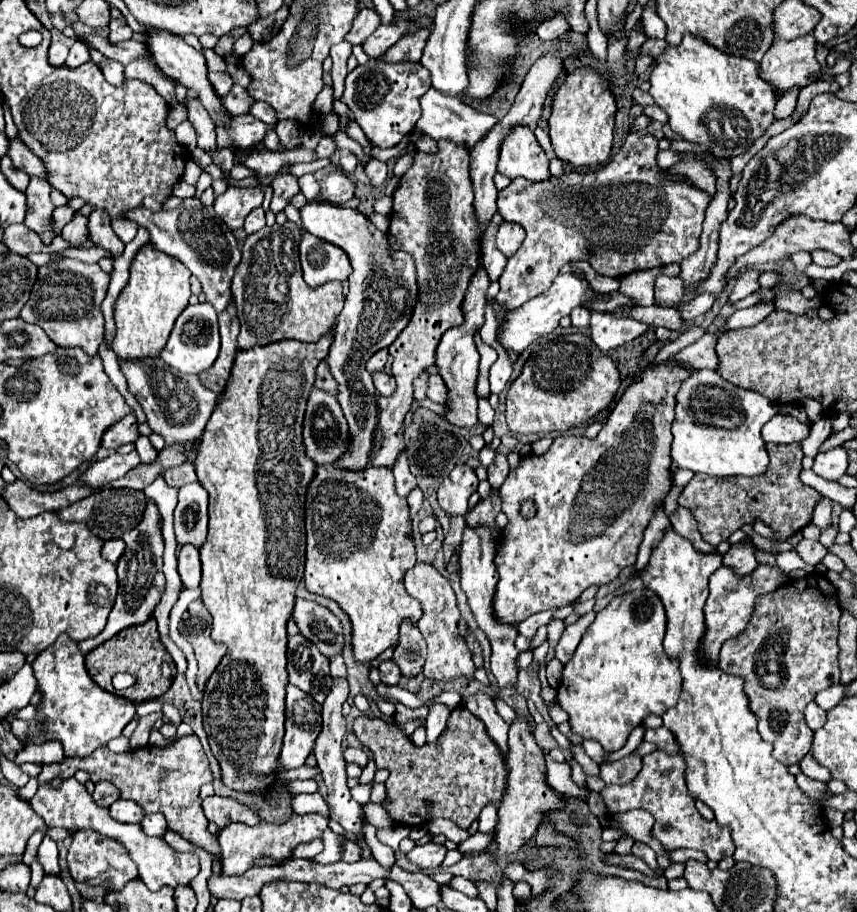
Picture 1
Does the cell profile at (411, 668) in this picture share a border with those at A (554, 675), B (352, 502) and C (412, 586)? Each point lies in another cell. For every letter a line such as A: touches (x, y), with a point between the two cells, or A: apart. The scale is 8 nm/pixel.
A: apart
B: touches (400, 629)
C: touches (426, 645)

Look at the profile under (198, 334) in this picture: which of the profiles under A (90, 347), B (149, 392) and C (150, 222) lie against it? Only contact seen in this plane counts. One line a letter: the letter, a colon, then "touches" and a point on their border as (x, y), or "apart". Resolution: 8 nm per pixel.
A: apart
B: touches (176, 369)
C: touches (212, 305)

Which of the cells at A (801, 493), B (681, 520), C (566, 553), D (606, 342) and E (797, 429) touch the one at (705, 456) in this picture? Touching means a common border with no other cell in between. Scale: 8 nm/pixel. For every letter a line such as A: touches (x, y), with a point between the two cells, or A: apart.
A: touches (740, 475)
B: apart
C: touches (674, 414)
D: apart
E: touches (763, 425)

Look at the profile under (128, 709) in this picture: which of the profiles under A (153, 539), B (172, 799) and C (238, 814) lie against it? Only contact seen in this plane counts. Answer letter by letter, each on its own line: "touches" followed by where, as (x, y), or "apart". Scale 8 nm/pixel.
A: touches (79, 649)
B: touches (87, 755)
C: apart

